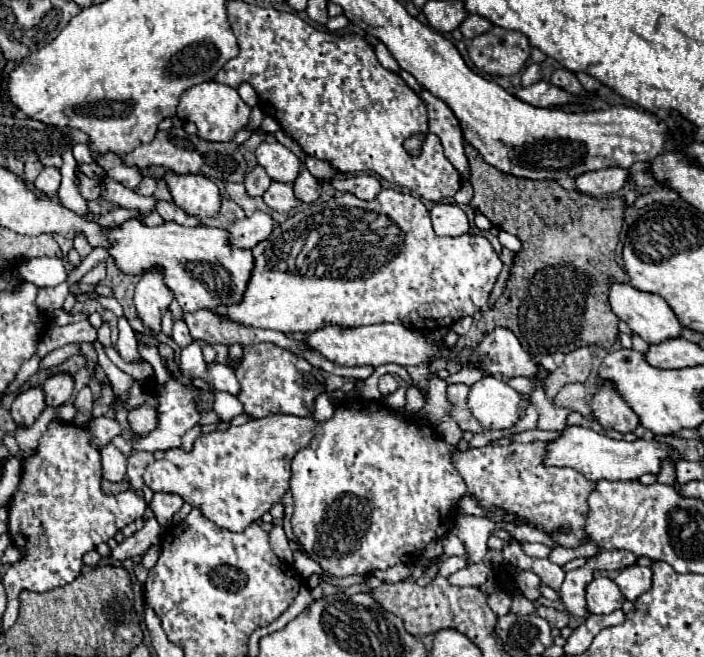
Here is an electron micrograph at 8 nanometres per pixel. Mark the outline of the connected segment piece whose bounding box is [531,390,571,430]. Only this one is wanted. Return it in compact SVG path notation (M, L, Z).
M535 390L531 394L531 404L539 410L537 427L541 430L563 430L567 426L567 416L571 410L555 406L551 400L547 400L543 390Z

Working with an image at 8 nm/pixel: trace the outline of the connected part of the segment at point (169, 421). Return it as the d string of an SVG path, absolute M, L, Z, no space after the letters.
M169 374L169 380L165 384L153 384L151 392L159 402L157 404L157 426L155 426L155 430L151 430L145 436L133 434L133 450L145 450L145 452L161 450L161 452L165 452L165 450L181 446L183 434L189 428L193 428L195 424L199 424L199 420L201 420L201 414L197 410L197 400L199 400L201 390L195 386L185 386L173 374Z

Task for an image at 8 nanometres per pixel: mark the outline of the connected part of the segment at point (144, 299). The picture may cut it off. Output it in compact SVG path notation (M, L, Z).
M159 266L143 272L135 288L135 308L139 318L153 330L161 330L161 316L173 300L171 288L163 282L163 272Z

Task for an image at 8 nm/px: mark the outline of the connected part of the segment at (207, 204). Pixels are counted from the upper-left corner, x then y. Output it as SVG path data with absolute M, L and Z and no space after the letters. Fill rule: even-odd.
M167 170L163 180L169 186L173 202L187 214L197 218L217 216L221 196L213 180L201 174L177 174L173 170Z

